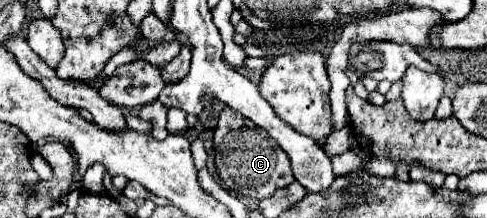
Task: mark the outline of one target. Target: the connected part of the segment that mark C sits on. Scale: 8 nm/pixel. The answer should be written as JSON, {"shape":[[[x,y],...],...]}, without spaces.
{"shape":[[[224,107],[218,115],[218,125],[214,129],[214,157],[220,183],[234,193],[242,193],[250,199],[266,199],[294,181],[292,167],[288,155],[264,133],[264,129],[256,129],[252,121],[232,113],[232,109]]]}

